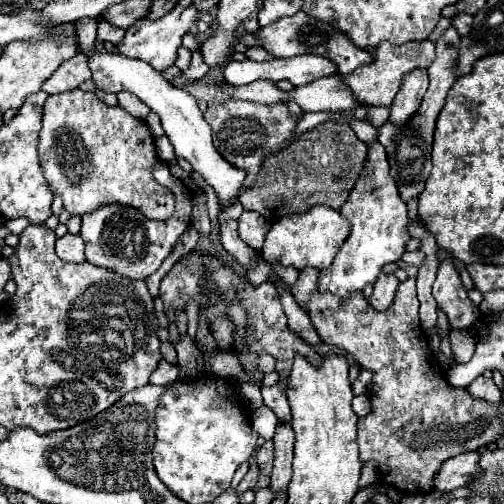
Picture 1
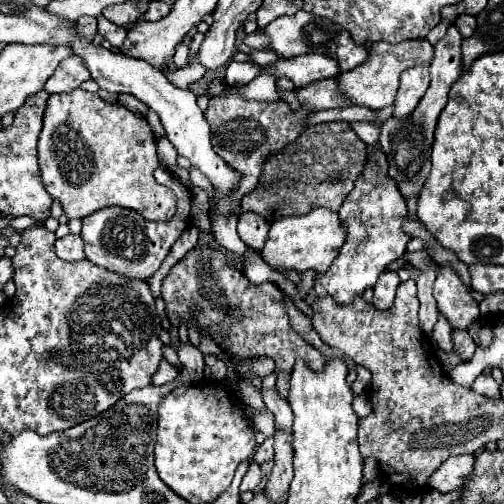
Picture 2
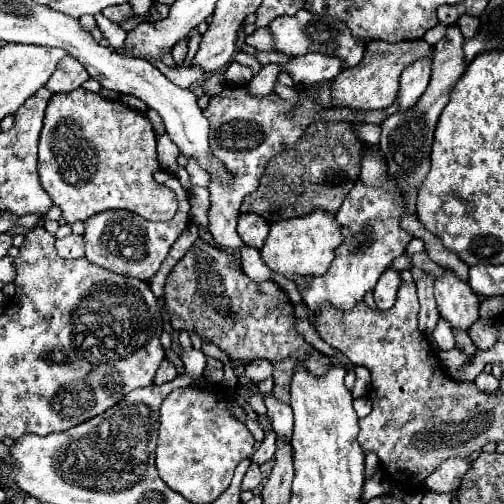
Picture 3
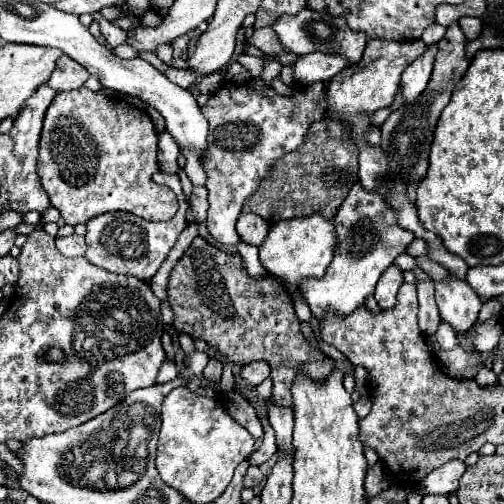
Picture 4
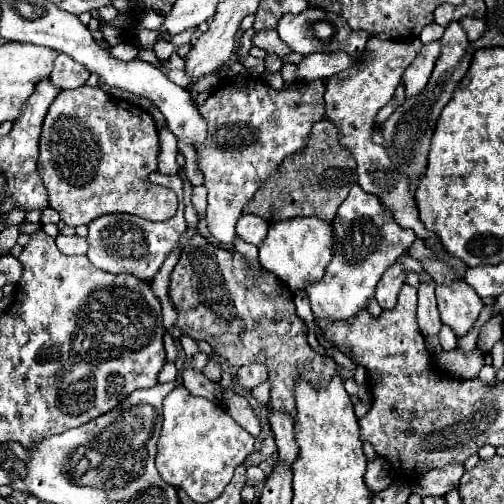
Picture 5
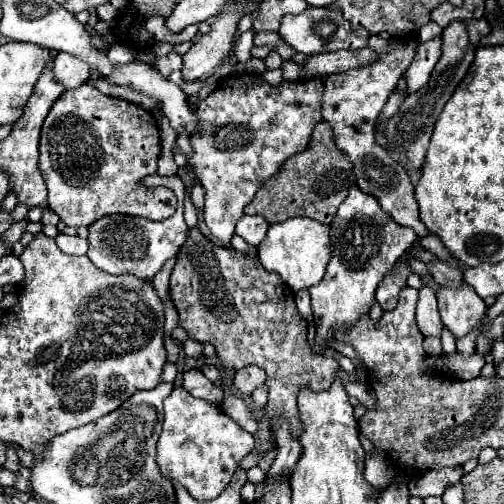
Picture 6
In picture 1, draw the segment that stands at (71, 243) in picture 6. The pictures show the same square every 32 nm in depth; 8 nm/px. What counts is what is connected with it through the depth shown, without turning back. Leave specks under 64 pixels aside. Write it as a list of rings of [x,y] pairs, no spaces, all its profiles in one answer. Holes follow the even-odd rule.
[[[66,234],[62,238],[56,240],[56,254],[72,264],[80,264],[84,262],[84,240],[78,234]]]

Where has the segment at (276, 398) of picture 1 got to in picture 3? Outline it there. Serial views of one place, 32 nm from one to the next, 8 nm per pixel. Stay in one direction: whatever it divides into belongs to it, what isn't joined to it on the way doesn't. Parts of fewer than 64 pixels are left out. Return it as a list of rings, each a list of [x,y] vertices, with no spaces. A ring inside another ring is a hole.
[[[268,392],[264,396],[264,404],[268,408],[268,414],[272,418],[272,428],[278,436],[292,436],[292,408],[288,404],[284,404],[282,400],[278,402],[276,396],[272,396],[272,392]]]

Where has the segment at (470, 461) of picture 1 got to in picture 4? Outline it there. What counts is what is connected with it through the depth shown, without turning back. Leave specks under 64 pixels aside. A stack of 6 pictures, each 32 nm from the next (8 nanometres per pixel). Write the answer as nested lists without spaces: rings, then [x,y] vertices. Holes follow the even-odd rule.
[[[448,460],[440,468],[432,470],[418,486],[420,494],[450,494],[458,490],[458,482],[466,472],[466,464],[462,460]]]

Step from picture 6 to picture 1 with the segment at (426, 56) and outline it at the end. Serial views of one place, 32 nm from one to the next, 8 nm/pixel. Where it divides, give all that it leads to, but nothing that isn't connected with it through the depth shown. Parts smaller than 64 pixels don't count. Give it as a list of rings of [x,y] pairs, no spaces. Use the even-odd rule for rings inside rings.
[[[416,70],[402,80],[402,88],[396,94],[392,106],[390,106],[390,118],[394,126],[406,124],[420,108],[420,102],[428,90],[428,74],[426,70]]]

